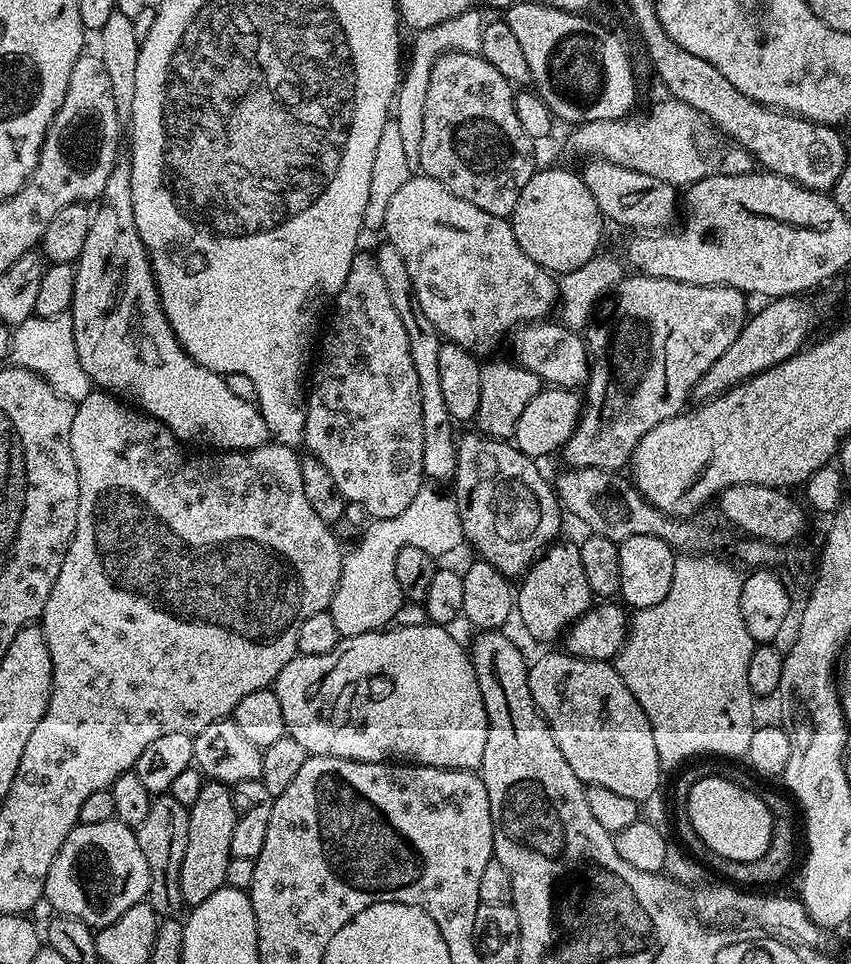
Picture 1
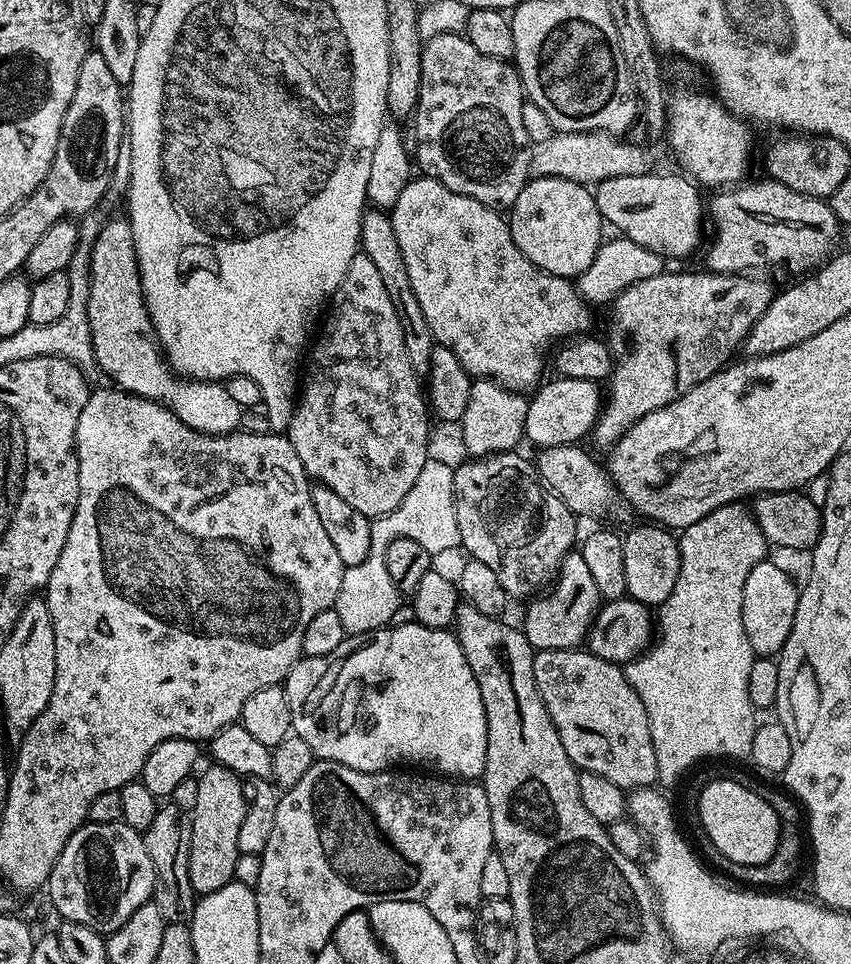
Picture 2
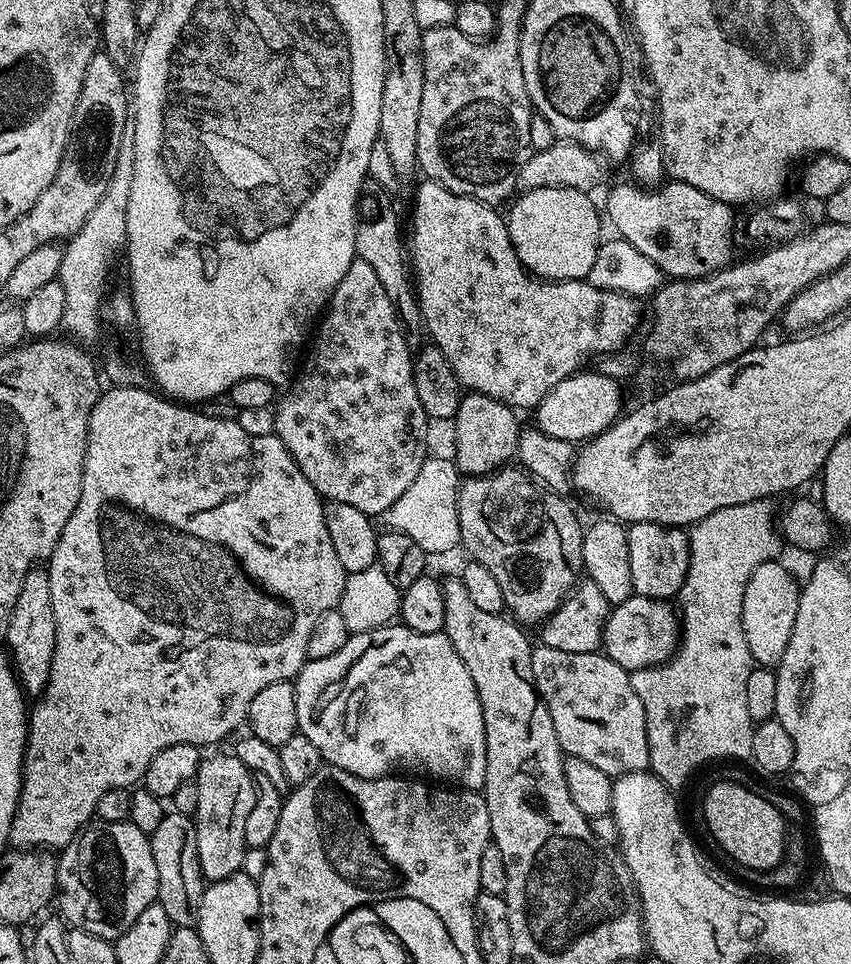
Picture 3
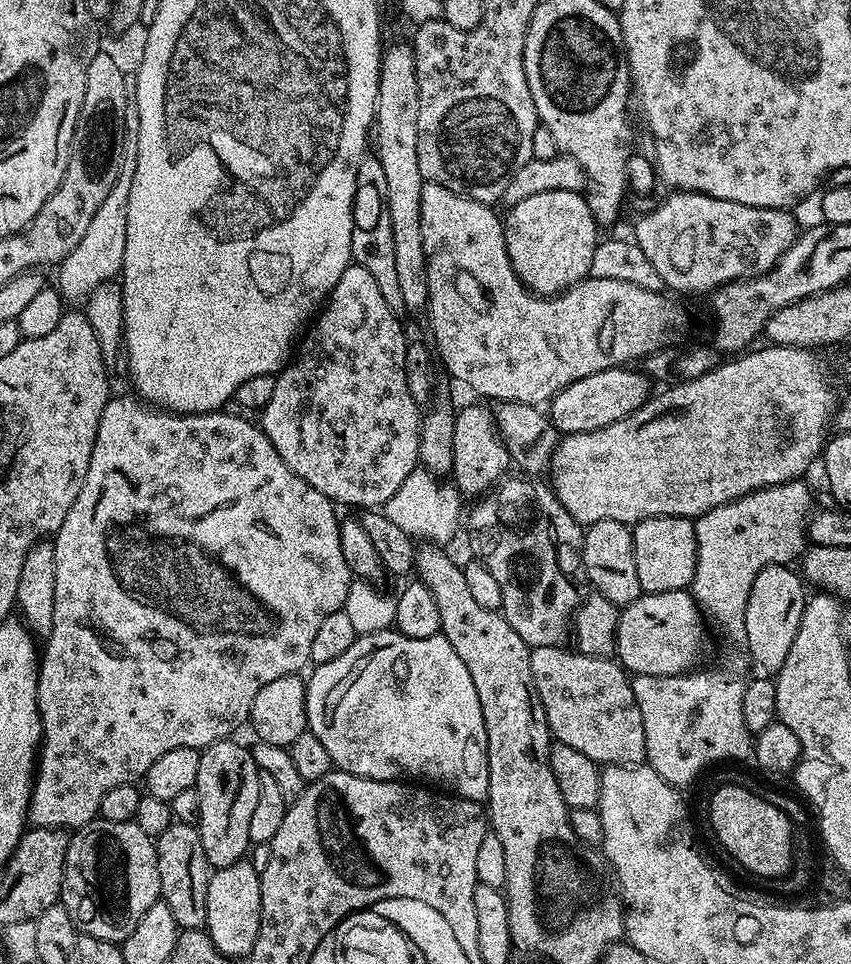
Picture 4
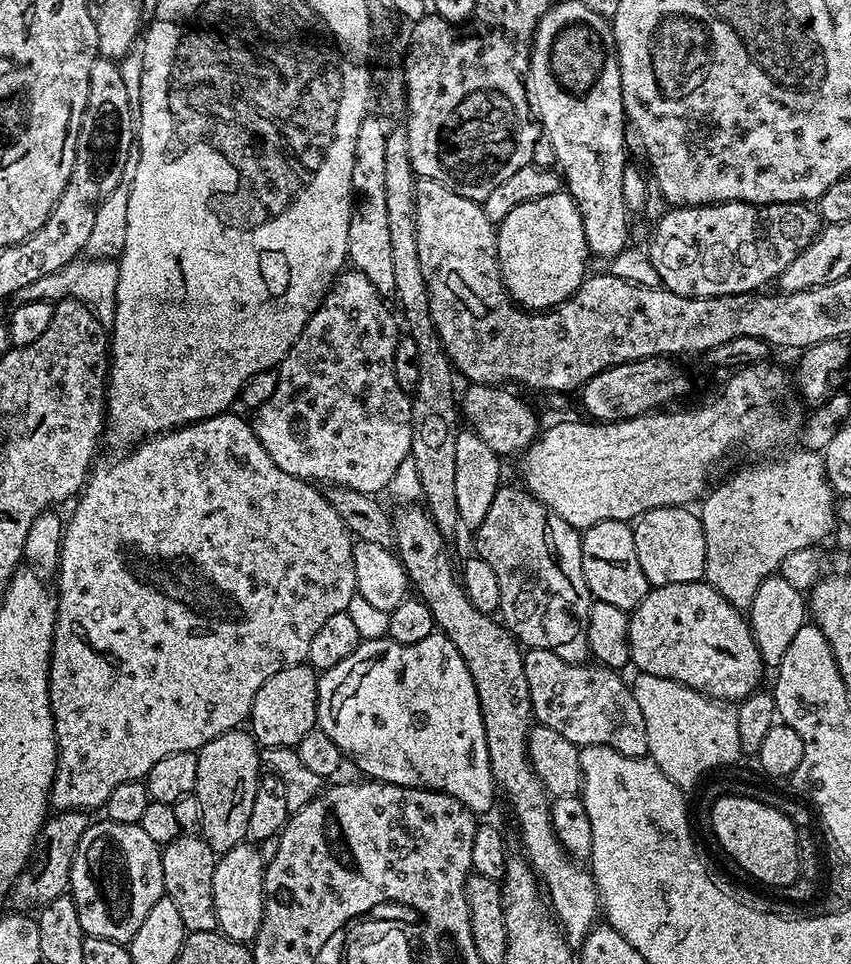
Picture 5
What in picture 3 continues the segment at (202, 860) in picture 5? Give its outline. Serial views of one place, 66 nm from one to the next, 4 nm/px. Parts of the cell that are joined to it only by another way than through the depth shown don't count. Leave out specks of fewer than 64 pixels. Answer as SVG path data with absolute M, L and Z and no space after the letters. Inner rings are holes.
M169 811L158 822L158 830L150 834L154 866L158 866L158 890L156 899L166 910L173 926L178 928L195 928L198 922L198 910L206 881L198 866L198 838L196 822L193 817L183 816L181 812Z

